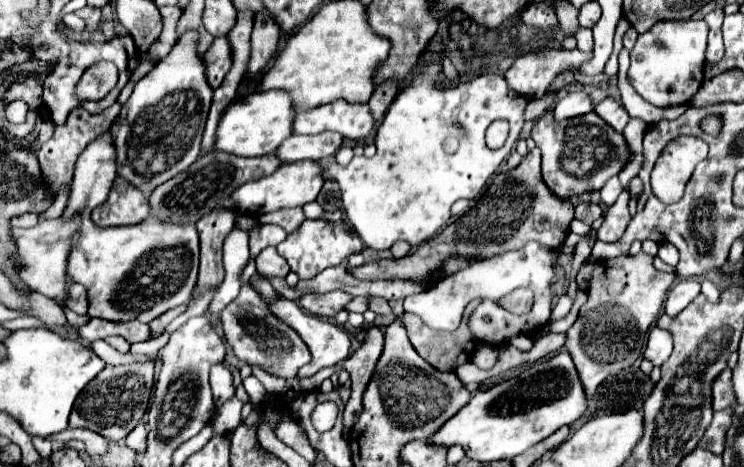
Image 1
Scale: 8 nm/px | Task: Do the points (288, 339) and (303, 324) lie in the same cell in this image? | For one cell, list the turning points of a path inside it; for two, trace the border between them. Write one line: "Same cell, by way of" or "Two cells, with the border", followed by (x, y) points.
Two cells, with the border (269, 305), (269, 309), (276, 316), (279, 316), (301, 336), (311, 354), (311, 360), (299, 369), (298, 375), (295, 378), (286, 380)

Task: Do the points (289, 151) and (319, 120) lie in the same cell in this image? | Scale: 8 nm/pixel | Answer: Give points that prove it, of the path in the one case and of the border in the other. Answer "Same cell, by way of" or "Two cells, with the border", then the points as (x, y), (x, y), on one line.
Two cells, with the border (294, 134), (316, 135), (325, 131), (336, 131), (337, 133), (340, 133), (344, 138)

